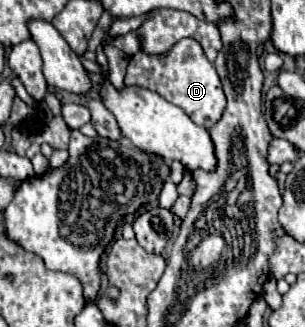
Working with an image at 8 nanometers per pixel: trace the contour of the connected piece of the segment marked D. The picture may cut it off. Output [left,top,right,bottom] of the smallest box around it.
[124,37,226,129]

